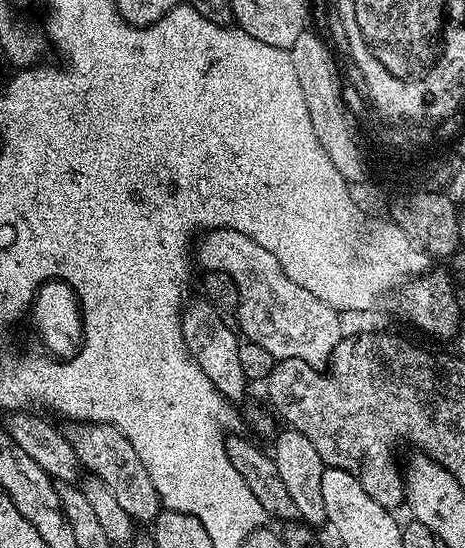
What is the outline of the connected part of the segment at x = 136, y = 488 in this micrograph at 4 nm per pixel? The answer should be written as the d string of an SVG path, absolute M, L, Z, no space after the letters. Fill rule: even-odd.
M77 423L65 426L63 433L70 441L81 468L88 475L98 477L102 485L110 488L111 495L122 504L126 513L130 513L133 521L140 525L148 525L155 520L162 510L158 489L154 489L154 481L150 481L146 465L138 461L134 445L130 445L127 437L113 423Z

